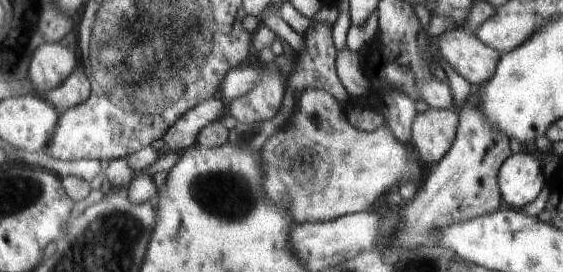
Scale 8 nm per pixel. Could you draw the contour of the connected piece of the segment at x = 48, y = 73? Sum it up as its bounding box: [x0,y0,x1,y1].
[29,43,77,93]

